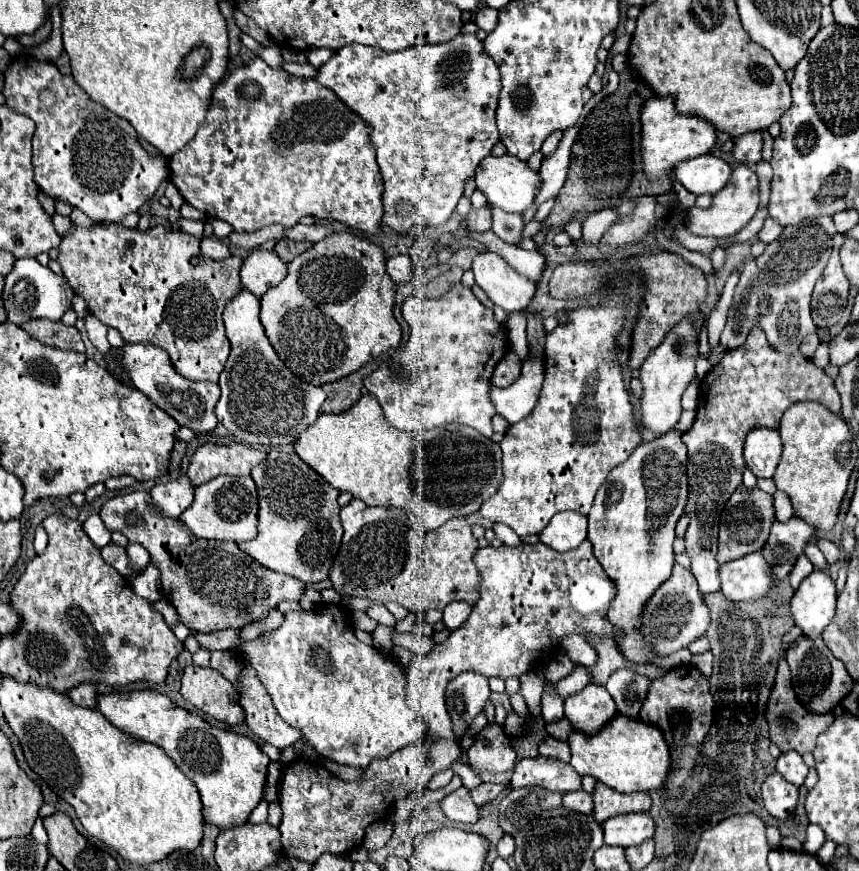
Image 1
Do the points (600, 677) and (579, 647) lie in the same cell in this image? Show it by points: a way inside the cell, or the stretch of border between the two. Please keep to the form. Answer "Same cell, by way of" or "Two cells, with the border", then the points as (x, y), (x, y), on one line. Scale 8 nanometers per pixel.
Two cells, with the border (584, 635), (584, 639), (593, 645), (598, 654), (598, 662), (594, 666), (589, 667)

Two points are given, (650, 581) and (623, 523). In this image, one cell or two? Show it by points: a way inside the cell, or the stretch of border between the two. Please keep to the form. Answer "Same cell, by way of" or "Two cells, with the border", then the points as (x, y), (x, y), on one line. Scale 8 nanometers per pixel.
Same cell, by way of (629, 554)

